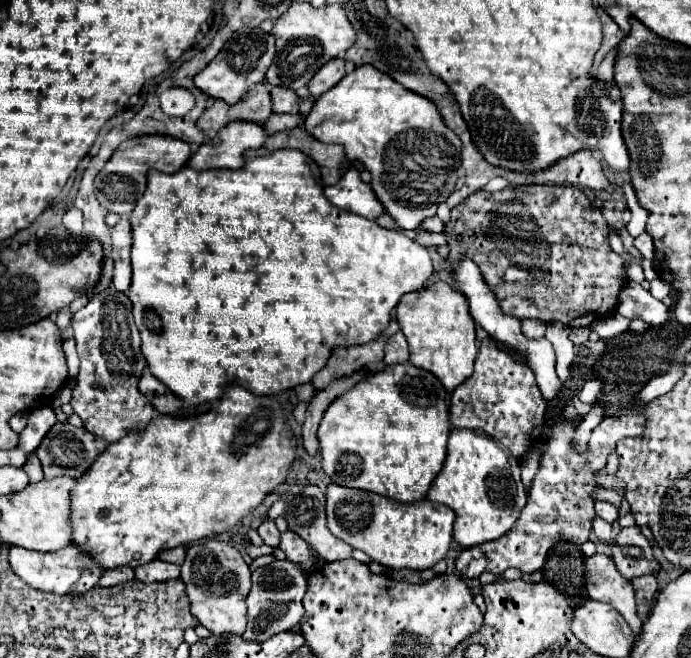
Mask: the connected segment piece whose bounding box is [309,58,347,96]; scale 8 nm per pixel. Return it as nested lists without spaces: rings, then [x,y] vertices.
[[[333,58],[331,62],[327,62],[309,82],[309,92],[313,96],[321,96],[327,90],[331,90],[343,76],[345,76],[345,60],[343,58]]]

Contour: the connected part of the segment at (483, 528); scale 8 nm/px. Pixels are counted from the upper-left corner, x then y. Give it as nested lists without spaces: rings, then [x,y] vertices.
[[[453,428],[447,444],[447,458],[441,474],[435,478],[427,500],[455,510],[453,538],[461,546],[477,546],[507,534],[519,518],[527,492],[521,482],[521,464],[509,452],[501,450],[481,430]]]

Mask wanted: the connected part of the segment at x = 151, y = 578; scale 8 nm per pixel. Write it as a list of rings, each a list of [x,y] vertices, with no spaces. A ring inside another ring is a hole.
[[[155,558],[153,562],[149,562],[149,566],[137,566],[135,578],[141,582],[163,582],[163,580],[179,578],[179,566]]]

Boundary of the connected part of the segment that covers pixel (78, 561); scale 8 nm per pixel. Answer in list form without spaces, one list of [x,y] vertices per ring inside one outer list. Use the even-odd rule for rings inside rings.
[[[73,544],[63,550],[57,550],[57,552],[31,552],[21,546],[11,546],[9,564],[11,564],[13,572],[21,580],[25,580],[29,586],[57,594],[57,596],[83,594],[83,592],[91,590],[93,586],[97,586],[97,582],[101,578],[101,574],[97,574],[97,570],[93,570],[93,566],[97,566],[97,562],[93,562],[93,558],[89,558],[89,554],[81,554],[81,550],[77,550],[77,546],[73,546]]]

